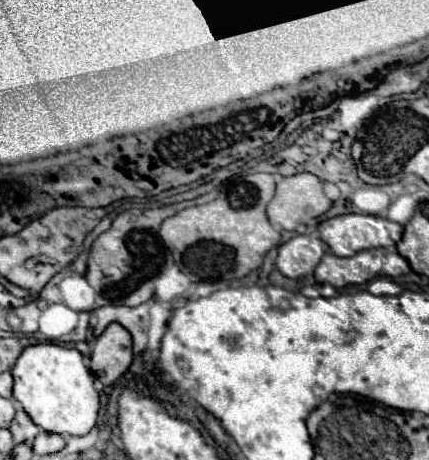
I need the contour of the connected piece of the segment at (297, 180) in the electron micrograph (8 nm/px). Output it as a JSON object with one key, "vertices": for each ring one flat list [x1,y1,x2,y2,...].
{"vertices":[[293,174,283,178,277,184,277,192,273,200,267,204,267,218,279,230,295,230,299,224,305,224,313,218,319,218,331,208,331,200,323,192,323,184,313,174]]}

